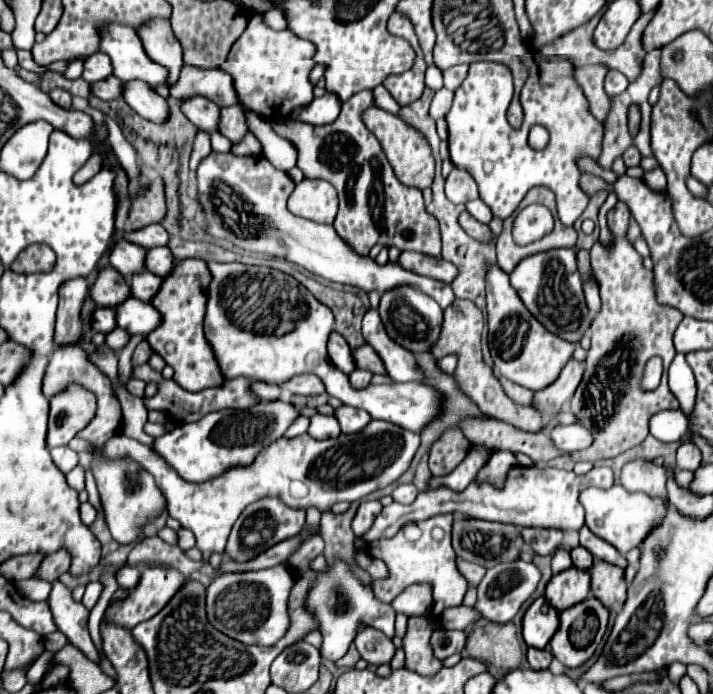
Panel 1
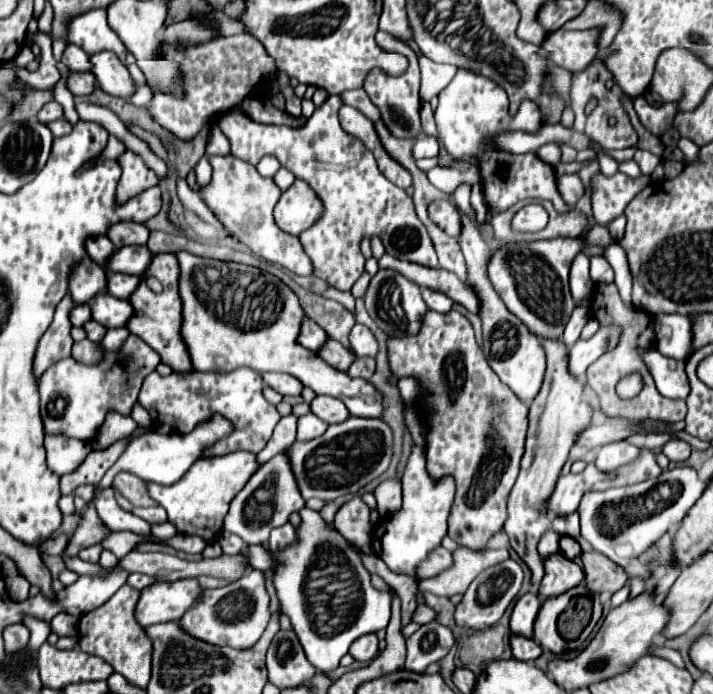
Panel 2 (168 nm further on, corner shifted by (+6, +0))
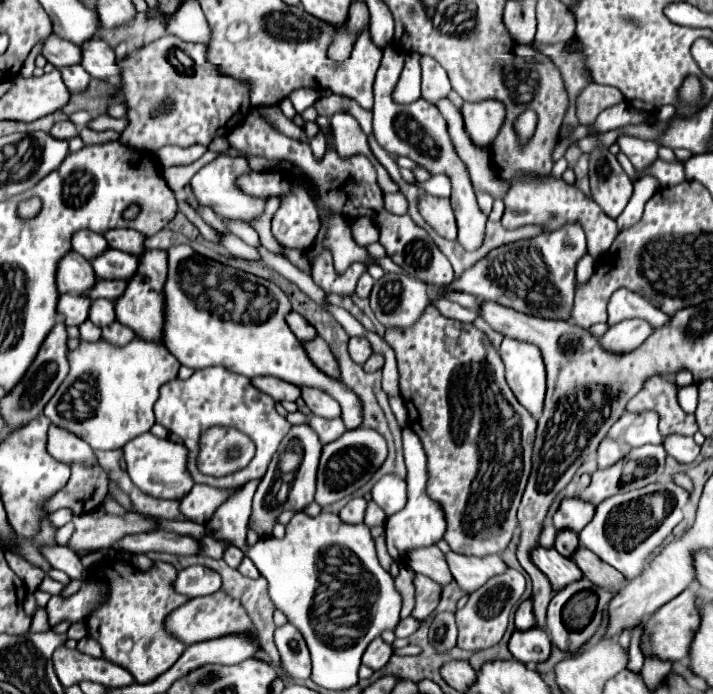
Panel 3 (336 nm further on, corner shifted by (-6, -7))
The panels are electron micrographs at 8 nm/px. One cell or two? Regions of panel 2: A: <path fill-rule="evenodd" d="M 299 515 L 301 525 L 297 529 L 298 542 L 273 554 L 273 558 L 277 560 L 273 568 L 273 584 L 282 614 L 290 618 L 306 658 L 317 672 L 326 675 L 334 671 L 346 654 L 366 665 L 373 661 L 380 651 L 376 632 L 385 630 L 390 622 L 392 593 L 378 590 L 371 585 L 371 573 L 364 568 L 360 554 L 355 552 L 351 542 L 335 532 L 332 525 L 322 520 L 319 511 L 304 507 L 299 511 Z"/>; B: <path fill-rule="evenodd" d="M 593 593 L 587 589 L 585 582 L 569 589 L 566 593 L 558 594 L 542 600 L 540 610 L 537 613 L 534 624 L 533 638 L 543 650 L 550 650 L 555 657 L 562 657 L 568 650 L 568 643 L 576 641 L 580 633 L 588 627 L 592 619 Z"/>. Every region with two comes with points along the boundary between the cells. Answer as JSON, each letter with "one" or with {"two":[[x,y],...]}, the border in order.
{"A":{"two":[[375,634],[369,633],[360,636],[349,647],[349,653]]},"B":"one"}

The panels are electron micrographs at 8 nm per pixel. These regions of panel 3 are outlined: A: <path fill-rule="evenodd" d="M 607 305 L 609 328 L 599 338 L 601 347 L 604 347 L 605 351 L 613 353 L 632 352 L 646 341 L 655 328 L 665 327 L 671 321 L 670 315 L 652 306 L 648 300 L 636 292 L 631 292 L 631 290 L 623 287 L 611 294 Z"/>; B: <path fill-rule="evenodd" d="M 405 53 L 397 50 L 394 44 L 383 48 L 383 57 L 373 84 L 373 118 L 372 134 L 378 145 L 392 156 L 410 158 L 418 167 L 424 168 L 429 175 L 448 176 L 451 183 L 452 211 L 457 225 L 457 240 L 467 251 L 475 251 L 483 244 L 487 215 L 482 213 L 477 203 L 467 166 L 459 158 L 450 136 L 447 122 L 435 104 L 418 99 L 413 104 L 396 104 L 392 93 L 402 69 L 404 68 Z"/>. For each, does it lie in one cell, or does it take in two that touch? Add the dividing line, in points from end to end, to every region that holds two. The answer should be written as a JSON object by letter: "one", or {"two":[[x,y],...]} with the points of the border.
{"A":{"two":[[609,326],[630,317],[641,317],[654,328]]},"B":"one"}

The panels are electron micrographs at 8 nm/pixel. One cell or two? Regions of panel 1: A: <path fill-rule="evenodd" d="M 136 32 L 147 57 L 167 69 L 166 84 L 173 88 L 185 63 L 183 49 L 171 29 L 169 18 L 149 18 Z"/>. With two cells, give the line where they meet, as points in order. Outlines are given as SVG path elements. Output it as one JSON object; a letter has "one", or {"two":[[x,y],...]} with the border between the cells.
{"A":"one"}

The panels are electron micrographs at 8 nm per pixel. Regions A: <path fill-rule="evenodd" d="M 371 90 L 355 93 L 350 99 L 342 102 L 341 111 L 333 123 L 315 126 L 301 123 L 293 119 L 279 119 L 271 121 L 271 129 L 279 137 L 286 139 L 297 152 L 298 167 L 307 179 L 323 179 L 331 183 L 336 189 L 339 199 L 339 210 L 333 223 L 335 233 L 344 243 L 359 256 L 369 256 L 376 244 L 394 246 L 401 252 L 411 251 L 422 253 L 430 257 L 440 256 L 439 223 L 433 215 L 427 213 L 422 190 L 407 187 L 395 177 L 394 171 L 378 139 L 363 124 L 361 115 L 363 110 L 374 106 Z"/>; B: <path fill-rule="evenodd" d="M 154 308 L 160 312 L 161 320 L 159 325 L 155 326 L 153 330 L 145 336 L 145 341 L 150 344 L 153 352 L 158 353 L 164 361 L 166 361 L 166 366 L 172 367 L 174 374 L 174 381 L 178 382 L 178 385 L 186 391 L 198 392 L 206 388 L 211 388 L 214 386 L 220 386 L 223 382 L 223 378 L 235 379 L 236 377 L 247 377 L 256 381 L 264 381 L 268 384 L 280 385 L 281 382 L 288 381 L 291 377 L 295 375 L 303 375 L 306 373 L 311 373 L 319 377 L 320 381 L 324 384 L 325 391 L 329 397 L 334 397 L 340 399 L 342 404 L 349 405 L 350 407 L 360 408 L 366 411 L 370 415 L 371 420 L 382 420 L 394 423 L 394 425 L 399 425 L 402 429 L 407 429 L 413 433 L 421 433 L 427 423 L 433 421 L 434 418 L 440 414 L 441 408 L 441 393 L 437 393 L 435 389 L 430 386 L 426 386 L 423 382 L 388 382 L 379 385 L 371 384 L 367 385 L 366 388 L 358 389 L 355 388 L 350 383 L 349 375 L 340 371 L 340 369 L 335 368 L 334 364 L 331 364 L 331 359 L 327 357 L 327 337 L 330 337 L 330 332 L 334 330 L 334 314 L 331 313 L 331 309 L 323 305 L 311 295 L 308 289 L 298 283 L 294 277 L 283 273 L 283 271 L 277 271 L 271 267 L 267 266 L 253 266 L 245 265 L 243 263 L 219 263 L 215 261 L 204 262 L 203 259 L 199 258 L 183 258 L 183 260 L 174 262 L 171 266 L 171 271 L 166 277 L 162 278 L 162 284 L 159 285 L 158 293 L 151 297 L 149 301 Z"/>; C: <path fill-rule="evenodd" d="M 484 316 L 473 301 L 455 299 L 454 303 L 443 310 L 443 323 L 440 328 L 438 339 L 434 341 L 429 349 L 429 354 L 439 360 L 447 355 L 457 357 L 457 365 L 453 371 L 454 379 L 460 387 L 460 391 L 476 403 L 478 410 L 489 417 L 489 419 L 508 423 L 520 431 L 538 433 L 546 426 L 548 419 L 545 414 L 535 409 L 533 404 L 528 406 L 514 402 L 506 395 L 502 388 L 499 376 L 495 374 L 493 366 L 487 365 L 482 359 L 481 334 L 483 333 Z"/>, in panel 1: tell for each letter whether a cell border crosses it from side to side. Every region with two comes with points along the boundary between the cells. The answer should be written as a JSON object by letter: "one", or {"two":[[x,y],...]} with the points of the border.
{"A":"one","B":{"two":[[207,263],[210,279],[205,291],[202,331],[213,353],[218,371],[223,377]]},"C":"one"}

